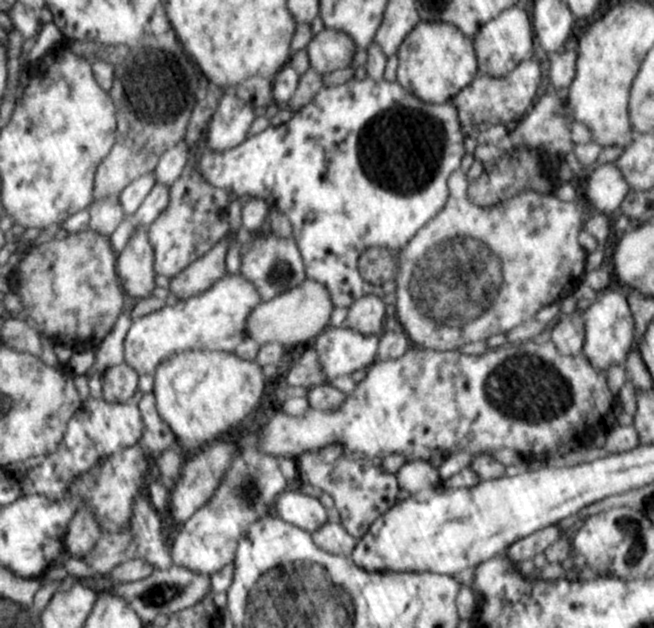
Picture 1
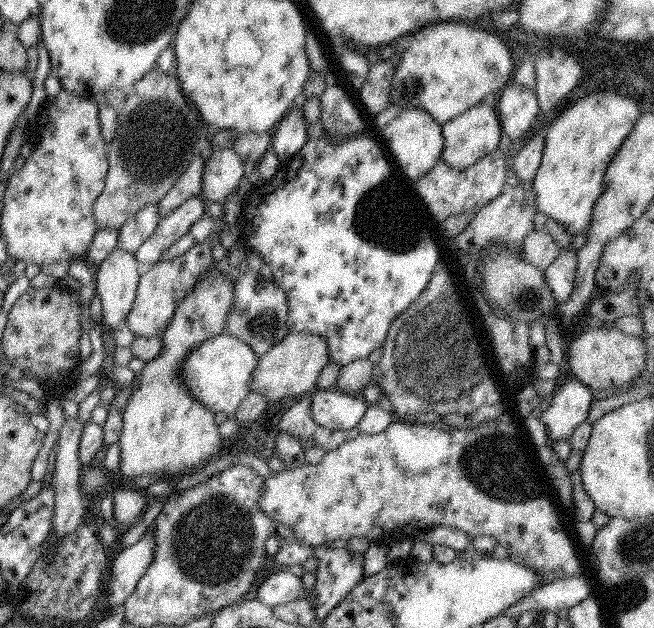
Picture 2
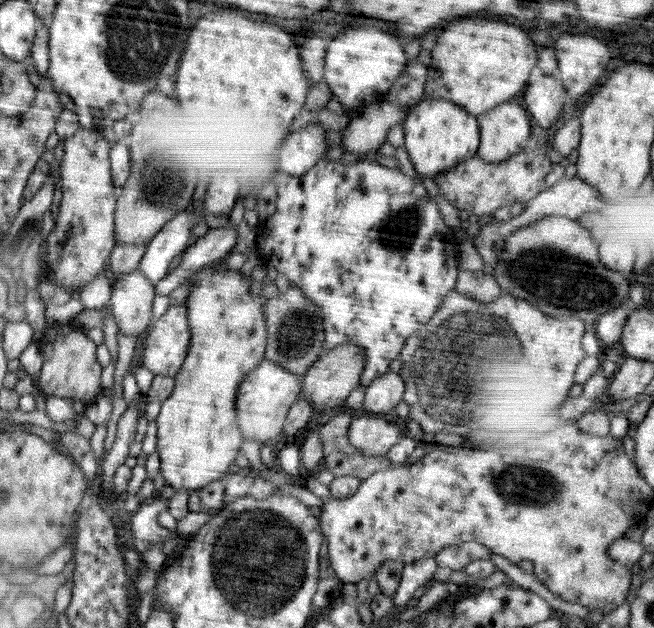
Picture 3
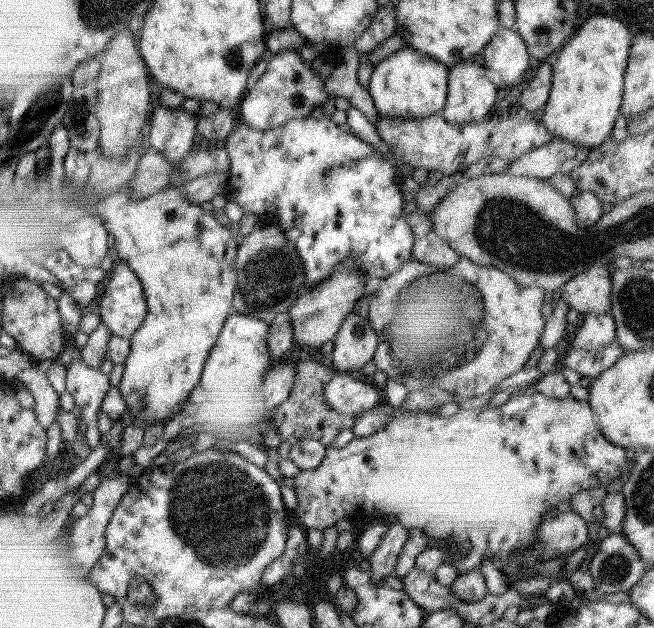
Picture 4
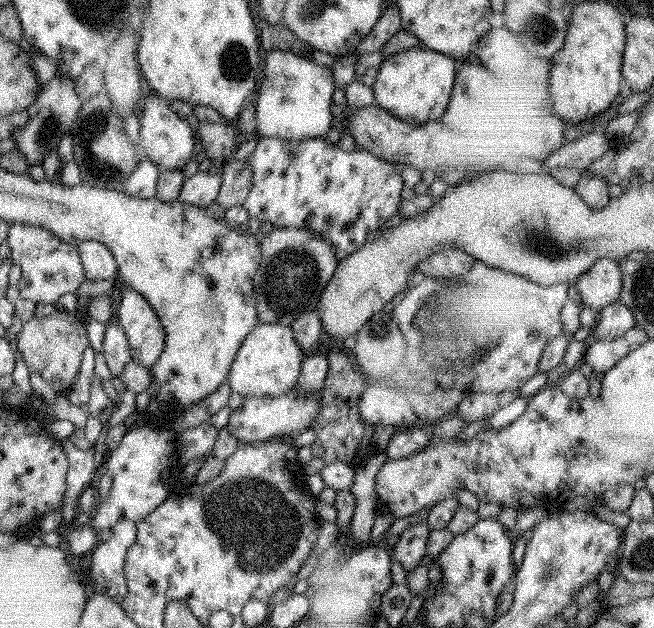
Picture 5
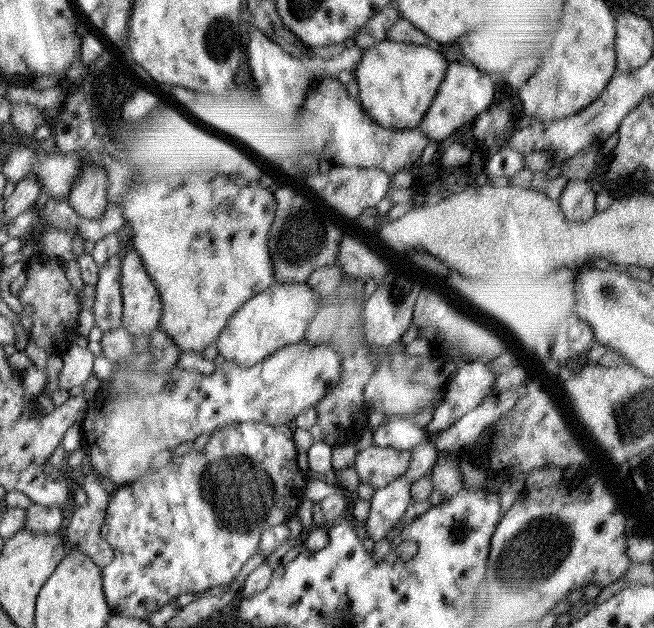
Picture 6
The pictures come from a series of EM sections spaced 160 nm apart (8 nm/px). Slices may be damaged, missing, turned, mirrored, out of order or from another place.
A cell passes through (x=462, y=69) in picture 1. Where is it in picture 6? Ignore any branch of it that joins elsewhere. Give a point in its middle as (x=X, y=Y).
(x=398, y=82)

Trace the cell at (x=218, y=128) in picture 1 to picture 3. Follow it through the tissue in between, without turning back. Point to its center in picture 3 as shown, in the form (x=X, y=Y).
(x=222, y=192)

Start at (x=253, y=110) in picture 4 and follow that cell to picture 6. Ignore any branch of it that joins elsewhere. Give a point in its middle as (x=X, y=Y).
(x=283, y=84)

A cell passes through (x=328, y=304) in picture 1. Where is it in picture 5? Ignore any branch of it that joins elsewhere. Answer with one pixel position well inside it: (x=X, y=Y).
(x=528, y=224)

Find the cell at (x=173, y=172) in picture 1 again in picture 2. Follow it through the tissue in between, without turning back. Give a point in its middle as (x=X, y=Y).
(x=190, y=185)

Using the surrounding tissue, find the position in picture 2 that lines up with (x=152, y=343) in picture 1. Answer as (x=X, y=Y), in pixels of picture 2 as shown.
(x=126, y=401)

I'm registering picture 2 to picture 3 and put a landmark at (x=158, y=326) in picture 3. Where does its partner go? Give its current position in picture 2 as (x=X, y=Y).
(x=137, y=288)

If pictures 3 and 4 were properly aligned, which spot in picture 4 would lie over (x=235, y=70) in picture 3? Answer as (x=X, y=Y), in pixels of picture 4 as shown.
(x=200, y=29)

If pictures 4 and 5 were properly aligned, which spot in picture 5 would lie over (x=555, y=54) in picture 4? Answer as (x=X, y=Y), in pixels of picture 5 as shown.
(x=554, y=54)

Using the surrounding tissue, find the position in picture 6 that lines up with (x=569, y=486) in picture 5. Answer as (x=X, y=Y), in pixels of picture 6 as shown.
(x=563, y=465)

